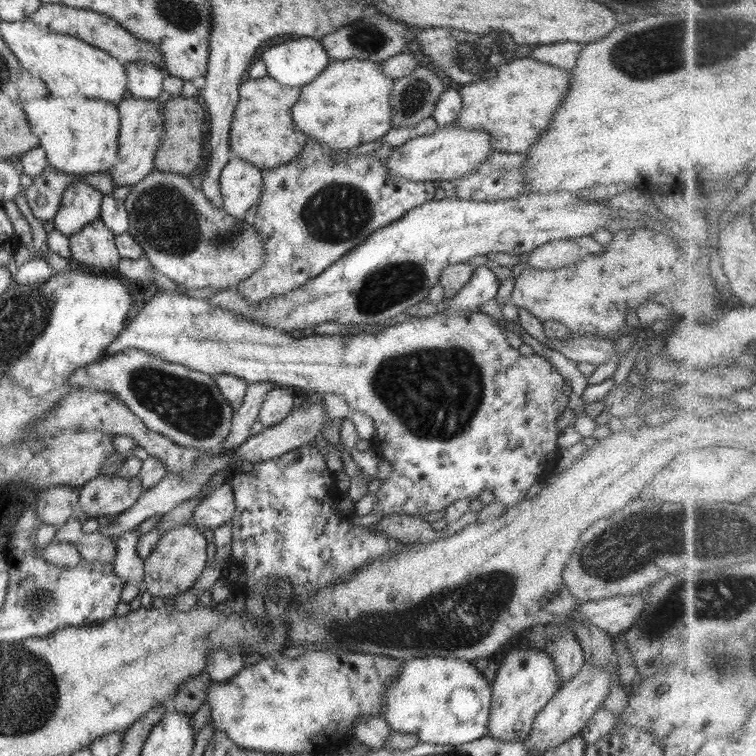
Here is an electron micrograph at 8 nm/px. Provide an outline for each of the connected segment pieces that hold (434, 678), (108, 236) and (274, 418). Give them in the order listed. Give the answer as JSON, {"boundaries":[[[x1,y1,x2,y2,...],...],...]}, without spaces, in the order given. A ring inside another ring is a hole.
{"boundaries":[[[441,656,404,659,397,677,384,694,381,716,394,732,416,734,427,744,461,746,486,737,490,732,491,684,471,661]],[[100,218,90,222,82,231,68,238,73,264,82,264,96,274,116,273,121,256,114,236]],[[275,386,268,392,260,407,258,421,264,427,271,427,286,419,294,409,294,392,291,389]]]}

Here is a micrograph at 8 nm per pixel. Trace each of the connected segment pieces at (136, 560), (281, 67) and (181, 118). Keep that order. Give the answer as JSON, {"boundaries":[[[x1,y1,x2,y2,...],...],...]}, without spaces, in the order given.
{"boundaries":[[[136,526,136,528,124,532,115,542,116,556,113,571,122,581,133,581,142,586,145,572,144,560,136,554,136,544,139,538,138,529,139,526]],[[300,37,297,40,270,46,268,50,262,52,259,60,266,65,266,72,270,78,292,88,312,82,331,63,328,53,322,46,321,39,310,37]],[[172,97,169,101,161,104,163,106,163,133,154,157,156,170,166,171,172,174,189,176,194,170,202,168,204,156,202,144,204,144,204,130,206,130,207,112,194,99,194,97]]]}

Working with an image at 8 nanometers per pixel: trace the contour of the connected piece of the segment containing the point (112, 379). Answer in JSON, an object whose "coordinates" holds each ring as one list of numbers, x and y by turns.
{"coordinates":[[137,349,122,350,81,366,74,370,67,382,73,388,113,392,150,430,186,448,210,450,218,455,232,426,235,410,217,387,215,375,163,361]]}

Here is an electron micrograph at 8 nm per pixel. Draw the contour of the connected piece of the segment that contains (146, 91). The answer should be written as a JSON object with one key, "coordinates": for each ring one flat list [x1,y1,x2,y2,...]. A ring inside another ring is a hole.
{"coordinates":[[129,62,126,64,126,74,126,90,134,98,152,100,162,94,162,80,167,76,162,67,149,62]]}

